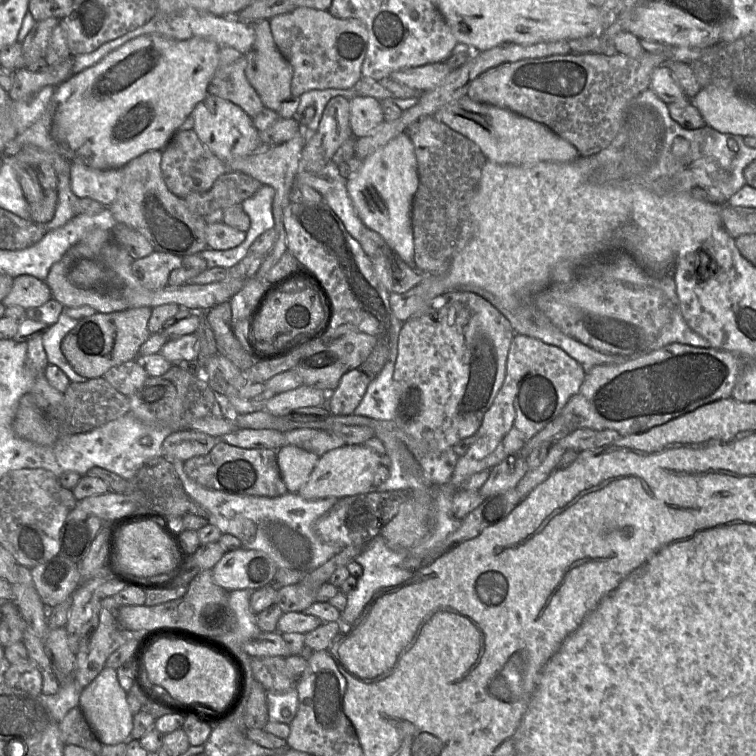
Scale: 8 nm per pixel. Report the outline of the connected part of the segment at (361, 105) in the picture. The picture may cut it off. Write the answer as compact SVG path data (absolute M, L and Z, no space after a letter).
M353 96L350 99L350 126L355 138L372 134L384 122L379 100L367 96Z

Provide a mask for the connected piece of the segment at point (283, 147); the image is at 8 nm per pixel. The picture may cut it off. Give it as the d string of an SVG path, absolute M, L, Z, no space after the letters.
M297 136L287 142L275 146L265 146L246 158L234 159L228 163L230 171L243 172L257 179L262 185L269 185L275 190L273 201L274 229L276 238L270 252L263 258L256 273L256 278L265 280L265 275L270 268L277 263L282 254L287 250L287 236L283 223L284 208L290 203L290 193L296 180L296 173L300 172L300 159L305 136Z

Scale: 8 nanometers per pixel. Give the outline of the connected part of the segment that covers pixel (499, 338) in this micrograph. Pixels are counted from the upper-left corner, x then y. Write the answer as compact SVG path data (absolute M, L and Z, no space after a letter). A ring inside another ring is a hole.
M460 289L450 291L437 298L435 304L429 307L428 311L418 316L412 316L405 322L402 322L398 334L397 356L393 371L393 381L397 393L394 422L407 435L406 446L412 452L418 463L421 457L438 455L452 450L452 447L462 439L476 435L484 414L493 404L505 380L507 356L513 336L514 331L509 321L491 303L476 293Z

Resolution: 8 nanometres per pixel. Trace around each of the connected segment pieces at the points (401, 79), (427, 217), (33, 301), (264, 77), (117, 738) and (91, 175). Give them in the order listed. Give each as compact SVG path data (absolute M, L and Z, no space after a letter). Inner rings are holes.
M437 62L401 69L392 73L389 78L419 91L429 91L443 82L451 72L445 62Z
M426 116L419 120L419 123L419 130L410 137L414 146L419 179L411 211L414 268L421 273L440 274L447 270L454 255L476 235L470 202L479 189L482 168L487 159L476 143L451 129L435 116Z
M27 274L13 279L12 290L2 301L5 307L21 306L27 310L39 307L52 298L50 288L43 280Z
M261 20L248 25L254 26L255 41L251 50L245 55L247 59L246 77L259 95L264 107L279 113L282 103L292 95L293 69L274 42L270 21Z
M106 666L80 693L79 707L90 729L103 743L115 744L131 738L133 715L127 702L126 693L119 685L116 669Z
M73 162L69 177L72 192L77 197L91 198L108 207L115 201L122 184L123 167L101 170Z

